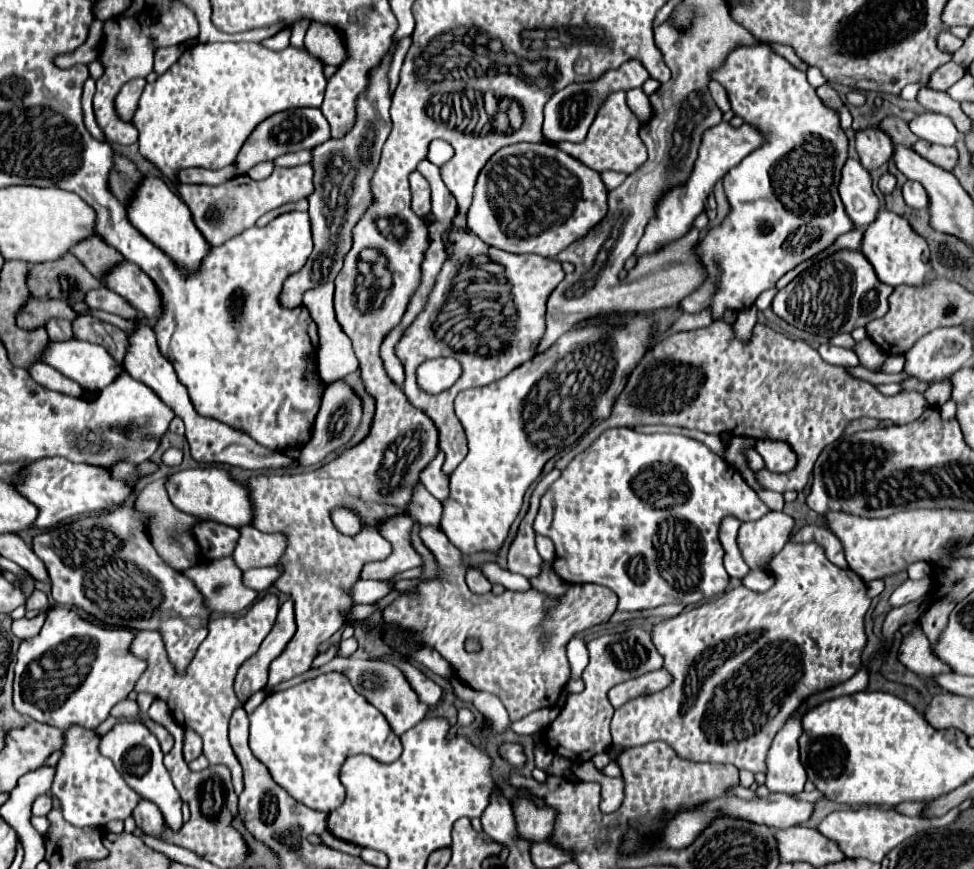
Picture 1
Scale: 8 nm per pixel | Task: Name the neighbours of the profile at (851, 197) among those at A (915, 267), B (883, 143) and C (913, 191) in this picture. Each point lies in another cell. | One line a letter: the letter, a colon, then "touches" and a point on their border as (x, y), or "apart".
A: touches (874, 219)
B: touches (863, 166)
C: apart

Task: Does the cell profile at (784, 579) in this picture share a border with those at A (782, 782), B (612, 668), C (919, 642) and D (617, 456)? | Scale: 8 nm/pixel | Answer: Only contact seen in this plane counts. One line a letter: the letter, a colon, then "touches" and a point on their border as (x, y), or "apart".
A: touches (774, 737)
B: touches (656, 649)
C: apart
D: touches (710, 599)

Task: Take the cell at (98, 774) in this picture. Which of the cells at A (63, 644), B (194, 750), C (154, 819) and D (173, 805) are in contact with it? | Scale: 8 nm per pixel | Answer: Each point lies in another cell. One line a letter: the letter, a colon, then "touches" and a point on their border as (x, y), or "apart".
A: touches (80, 726)
B: apart
C: touches (135, 806)
D: touches (117, 770)

